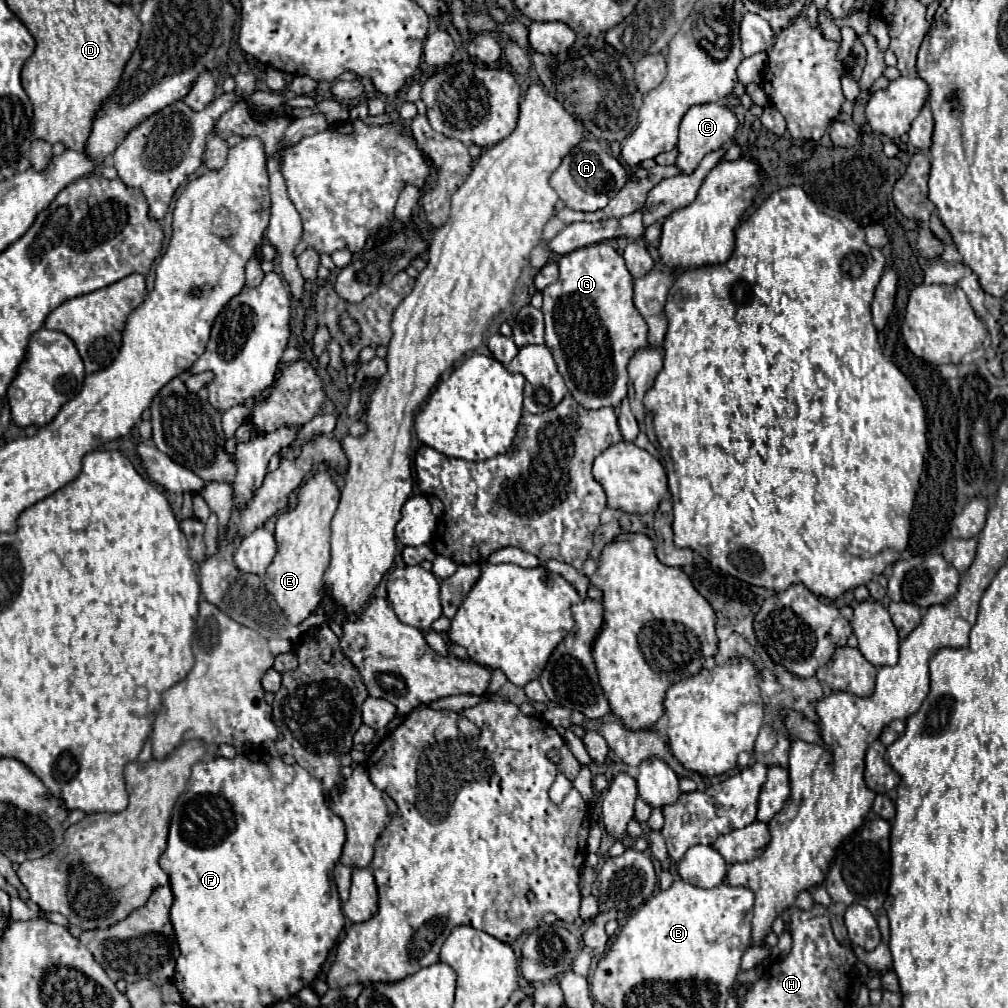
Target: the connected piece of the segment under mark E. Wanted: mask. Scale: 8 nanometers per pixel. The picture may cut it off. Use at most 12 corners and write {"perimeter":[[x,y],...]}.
{"perimeter":[[328,472],[278,516],[278,552],[262,582],[290,624],[324,598],[330,522]]}

